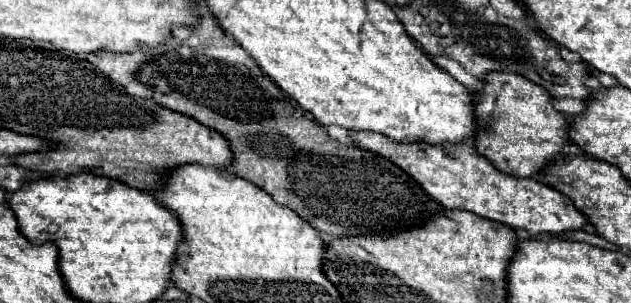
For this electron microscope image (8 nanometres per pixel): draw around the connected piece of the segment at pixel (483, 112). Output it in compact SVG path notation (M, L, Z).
M489 72L481 82L483 88L475 92L475 150L505 174L537 178L541 168L559 156L563 146L569 144L569 122L551 106L547 90L517 74Z

